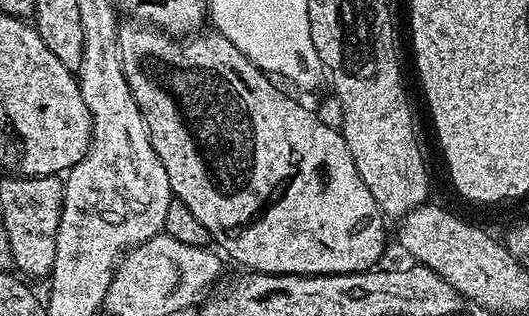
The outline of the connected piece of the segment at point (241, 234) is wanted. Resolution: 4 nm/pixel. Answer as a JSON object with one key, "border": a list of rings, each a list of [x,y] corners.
{"border":[[[122,22],[118,25],[118,48],[122,52],[124,78],[128,78],[132,98],[136,98],[136,106],[140,106],[140,114],[150,131],[152,146],[160,162],[164,162],[164,170],[168,170],[173,199],[188,206],[196,222],[200,222],[200,226],[208,230],[211,241],[215,245],[218,243],[217,247],[227,257],[230,255],[236,263],[246,267],[243,269],[250,272],[267,272],[273,276],[339,276],[349,272],[371,271],[386,248],[387,221],[378,209],[376,198],[372,198],[368,186],[364,186],[364,178],[360,178],[356,162],[352,162],[348,142],[344,142],[341,131],[335,125],[333,128],[332,125],[325,124],[312,109],[297,104],[290,96],[285,96],[274,85],[277,83],[240,50],[236,50],[236,46],[228,42],[228,38],[224,38],[216,30],[209,31],[181,40],[171,36],[169,32],[153,26],[143,26],[138,22]]]}

